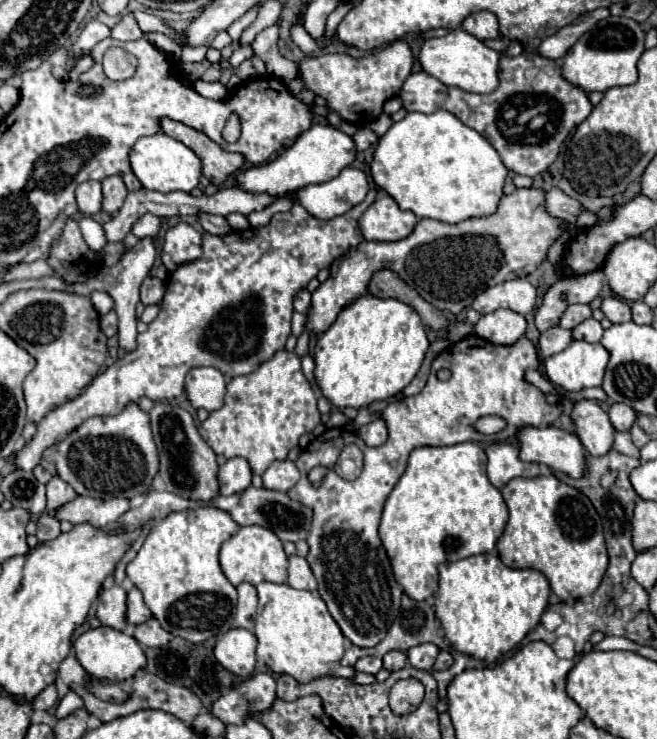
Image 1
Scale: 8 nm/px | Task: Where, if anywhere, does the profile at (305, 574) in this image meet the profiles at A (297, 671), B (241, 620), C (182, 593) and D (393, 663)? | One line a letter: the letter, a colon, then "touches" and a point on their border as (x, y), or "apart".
A: touches (300, 588)
B: apart
C: apart
D: apart

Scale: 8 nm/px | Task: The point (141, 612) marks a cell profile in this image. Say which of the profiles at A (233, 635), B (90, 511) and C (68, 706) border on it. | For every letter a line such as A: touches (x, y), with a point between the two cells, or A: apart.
A: apart
B: apart
C: apart

